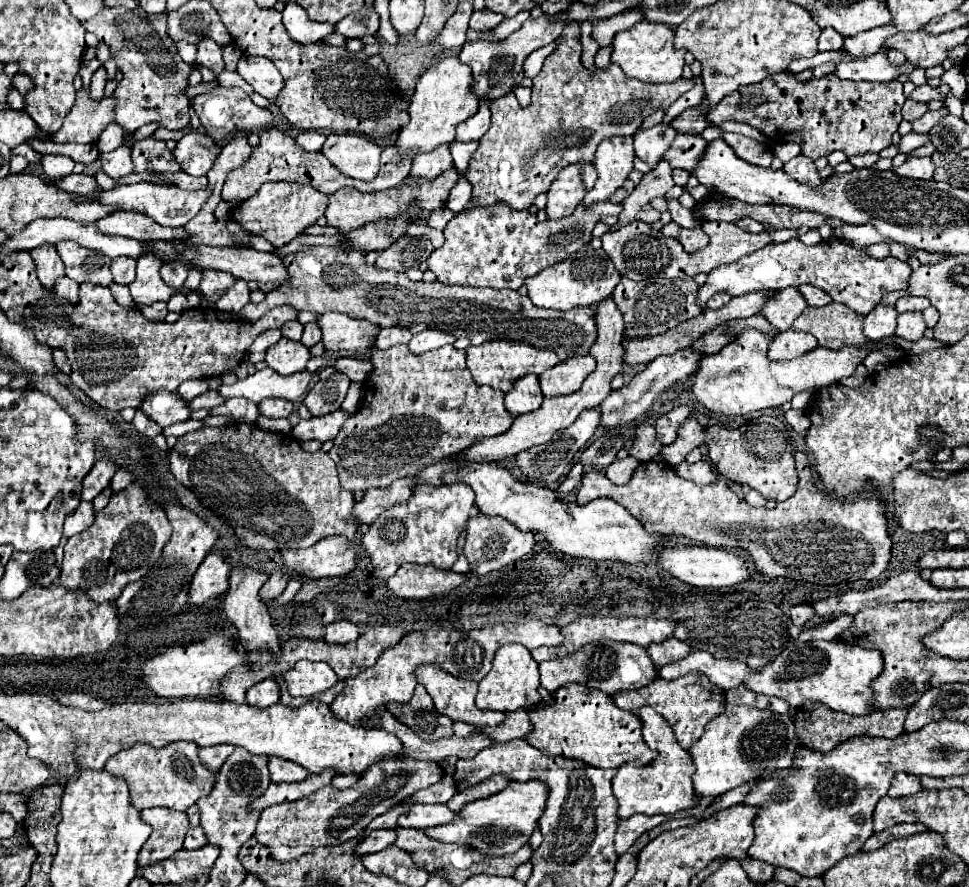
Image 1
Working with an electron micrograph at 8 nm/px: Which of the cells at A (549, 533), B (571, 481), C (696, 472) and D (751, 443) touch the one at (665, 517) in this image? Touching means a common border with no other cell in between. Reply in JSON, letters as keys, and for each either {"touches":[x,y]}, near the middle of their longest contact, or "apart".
{"A":{"touches":[627,510]},"B":{"touches":[580,482]},"C":{"touches":[691,480]},"D":{"touches":[797,481]}}

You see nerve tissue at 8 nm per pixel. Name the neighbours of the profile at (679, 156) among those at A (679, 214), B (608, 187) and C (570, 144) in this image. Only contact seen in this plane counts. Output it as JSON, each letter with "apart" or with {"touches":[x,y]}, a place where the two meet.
{"A":"apart","B":"apart","C":"apart"}

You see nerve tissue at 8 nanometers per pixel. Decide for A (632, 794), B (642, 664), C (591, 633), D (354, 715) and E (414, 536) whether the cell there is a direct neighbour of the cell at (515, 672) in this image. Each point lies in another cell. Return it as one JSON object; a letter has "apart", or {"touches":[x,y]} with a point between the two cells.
{"A":"apart","B":{"touches":[539,674]},"C":{"touches":[533,658]},"D":{"touches":[498,650]},"E":"apart"}

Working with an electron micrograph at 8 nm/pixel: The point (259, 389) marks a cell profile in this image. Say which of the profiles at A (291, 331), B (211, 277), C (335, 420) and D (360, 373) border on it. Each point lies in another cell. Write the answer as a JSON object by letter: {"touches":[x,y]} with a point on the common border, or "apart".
{"A":"apart","B":"apart","C":"apart","D":"apart"}

